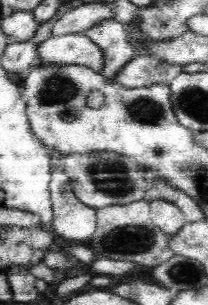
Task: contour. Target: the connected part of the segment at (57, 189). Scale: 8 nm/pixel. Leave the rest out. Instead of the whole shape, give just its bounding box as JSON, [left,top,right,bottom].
[49,162,97,243]

